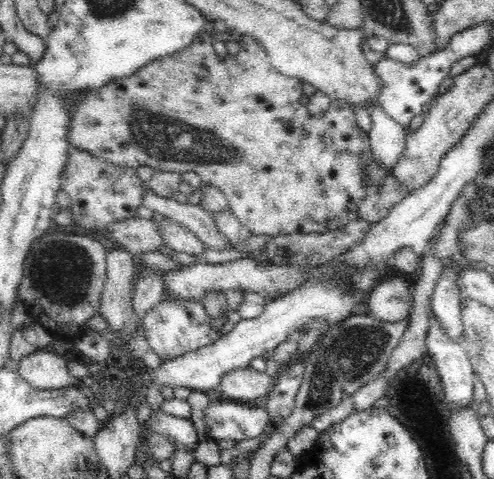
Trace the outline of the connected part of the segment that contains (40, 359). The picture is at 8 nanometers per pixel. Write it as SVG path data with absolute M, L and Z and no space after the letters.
M39 350L24 356L16 365L19 375L38 390L54 390L69 386L84 386L70 375L66 358L52 350Z

